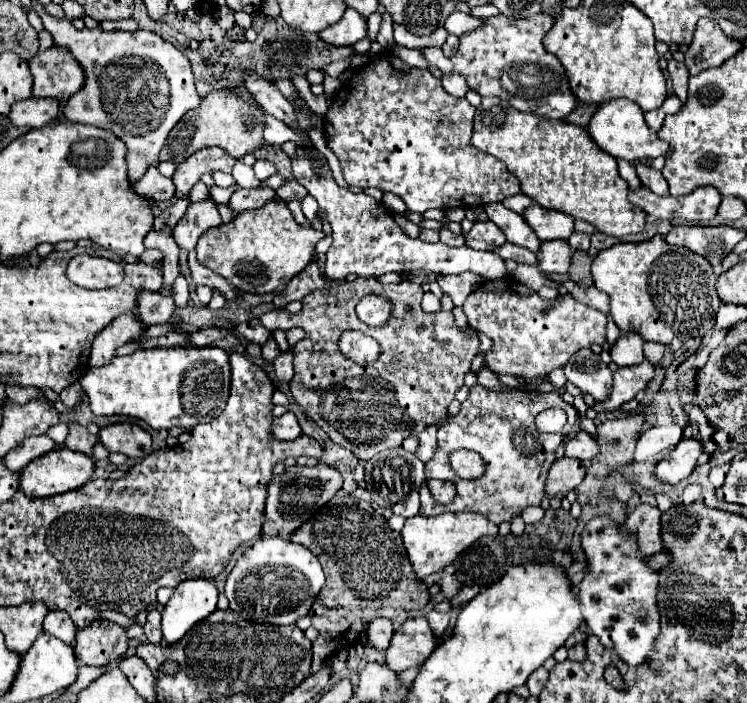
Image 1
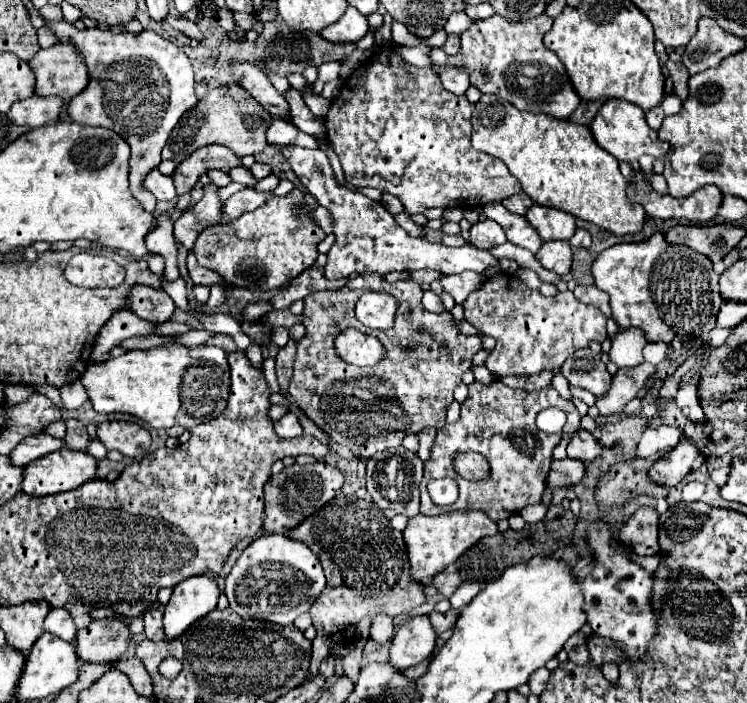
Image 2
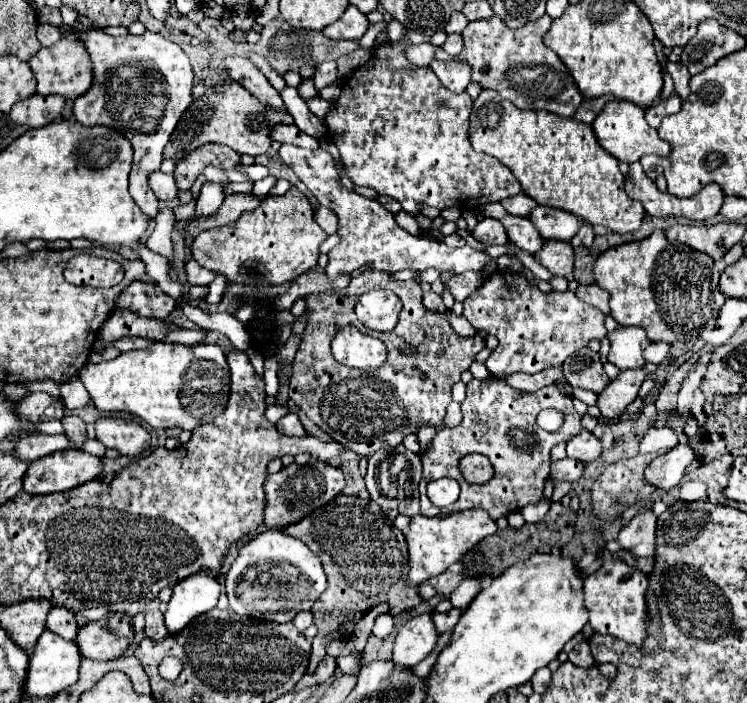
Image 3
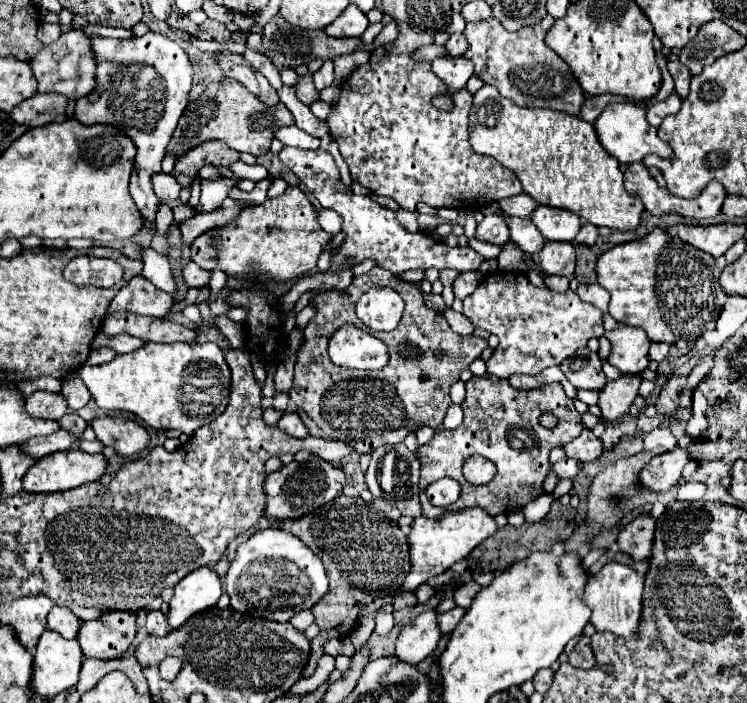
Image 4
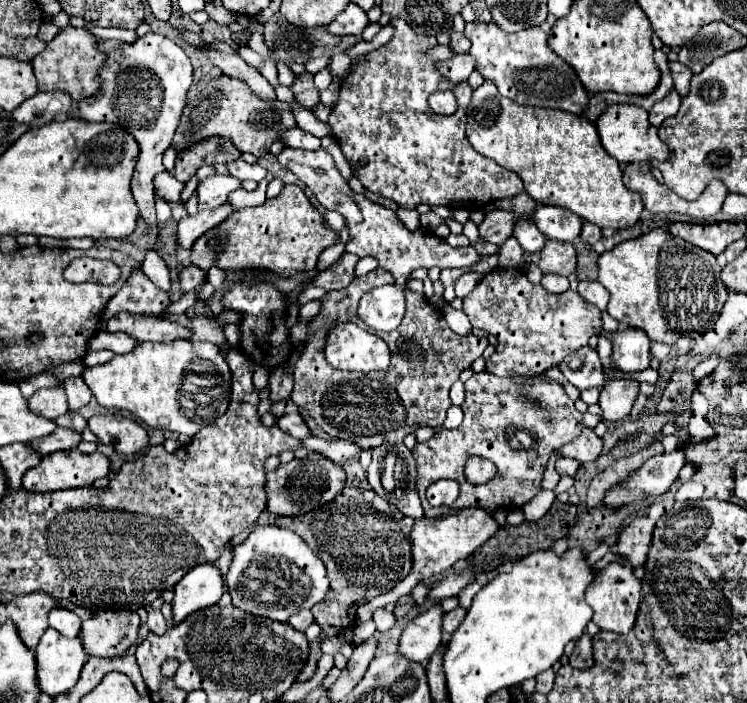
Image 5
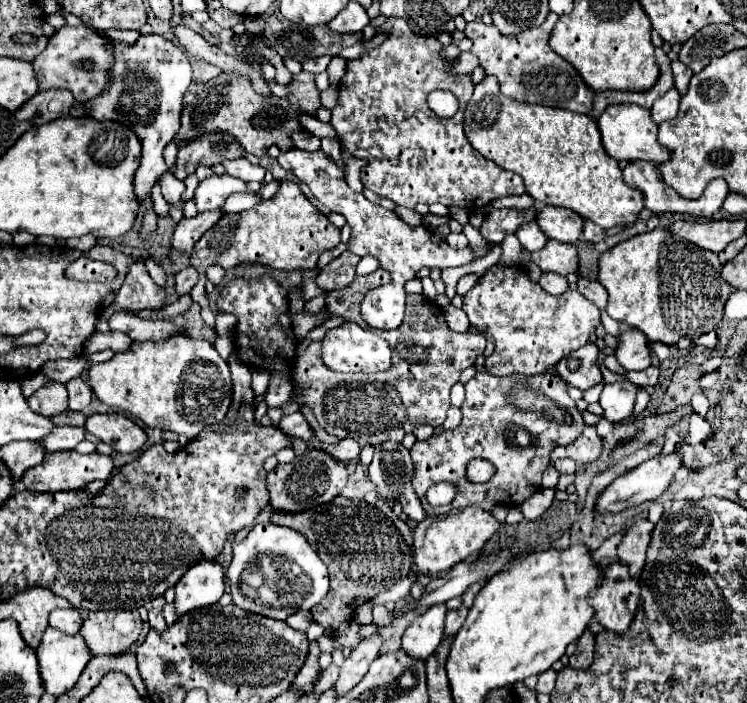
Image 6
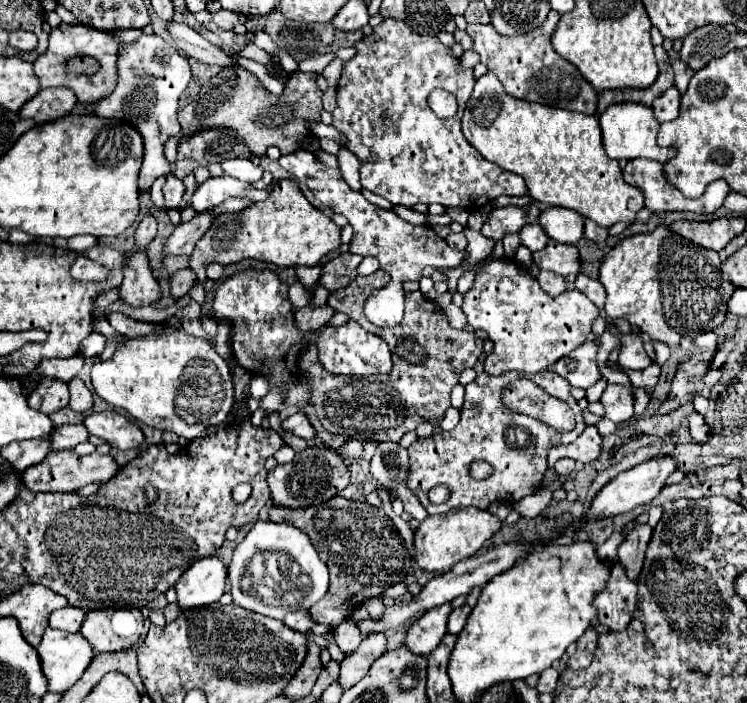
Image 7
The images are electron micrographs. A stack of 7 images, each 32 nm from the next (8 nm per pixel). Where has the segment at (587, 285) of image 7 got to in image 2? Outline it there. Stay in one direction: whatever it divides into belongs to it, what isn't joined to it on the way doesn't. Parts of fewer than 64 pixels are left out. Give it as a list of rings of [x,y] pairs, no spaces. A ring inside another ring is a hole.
[[[576,286],[576,288],[572,290],[572,294],[576,296],[576,300],[580,300],[580,302],[584,302],[584,304],[590,304],[590,306],[596,306],[596,308],[600,308],[600,312],[604,312],[606,316],[610,316],[608,294],[602,292],[602,290],[598,290],[596,286],[588,286],[588,288]]]

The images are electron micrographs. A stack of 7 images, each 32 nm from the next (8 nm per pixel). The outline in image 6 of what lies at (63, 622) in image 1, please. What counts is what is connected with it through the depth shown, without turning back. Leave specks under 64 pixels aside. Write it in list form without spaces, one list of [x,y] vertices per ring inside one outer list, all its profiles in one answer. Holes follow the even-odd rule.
[[[68,608],[68,610],[52,610],[50,612],[50,626],[64,632],[64,634],[78,634],[80,626],[82,626],[82,616],[78,610]]]

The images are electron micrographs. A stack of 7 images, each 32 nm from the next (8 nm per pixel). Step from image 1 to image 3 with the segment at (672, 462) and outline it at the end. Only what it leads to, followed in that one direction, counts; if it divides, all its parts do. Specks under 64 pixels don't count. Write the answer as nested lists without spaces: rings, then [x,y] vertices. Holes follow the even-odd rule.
[[[678,444],[668,454],[662,454],[662,456],[652,460],[652,464],[644,472],[646,482],[650,482],[652,486],[670,490],[670,488],[678,486],[678,482],[682,480],[686,468],[694,460],[696,460],[694,448],[690,444]]]

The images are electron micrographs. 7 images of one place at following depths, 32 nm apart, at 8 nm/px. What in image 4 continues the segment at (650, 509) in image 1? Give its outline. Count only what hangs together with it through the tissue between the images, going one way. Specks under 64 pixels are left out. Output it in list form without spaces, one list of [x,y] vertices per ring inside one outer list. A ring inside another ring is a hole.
[[[642,512],[630,524],[626,524],[618,534],[618,548],[630,554],[636,562],[650,558],[654,544],[654,526],[656,520],[652,514]]]

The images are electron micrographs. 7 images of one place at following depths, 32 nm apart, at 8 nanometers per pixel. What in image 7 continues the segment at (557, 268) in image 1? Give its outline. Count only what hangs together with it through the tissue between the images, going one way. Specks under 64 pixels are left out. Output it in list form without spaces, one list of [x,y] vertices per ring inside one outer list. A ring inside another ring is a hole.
[[[548,240],[544,250],[532,252],[532,258],[540,270],[550,270],[560,276],[580,272],[580,254],[572,244],[560,244],[556,240]]]

